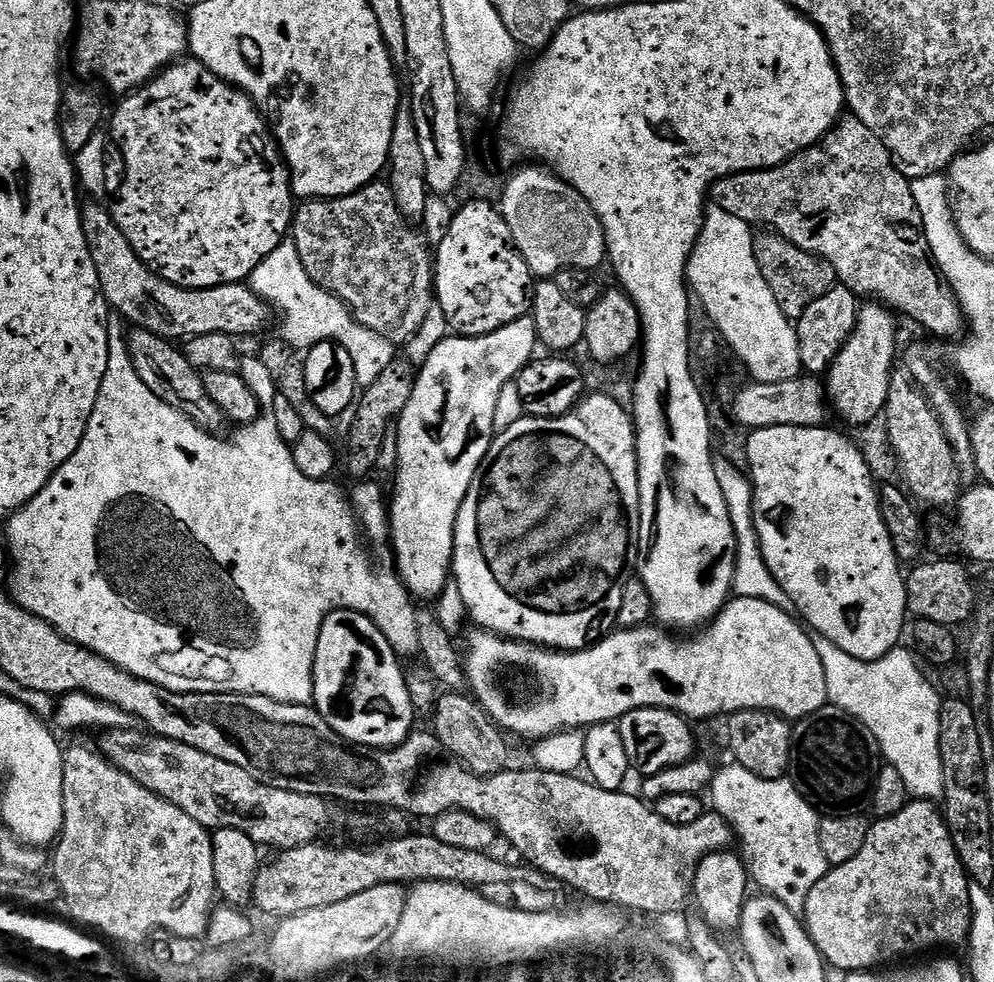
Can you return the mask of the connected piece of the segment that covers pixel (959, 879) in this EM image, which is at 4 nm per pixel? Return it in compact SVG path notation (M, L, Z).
M912 798L903 806L889 811L880 821L869 827L866 838L858 851L851 856L841 859L837 866L829 867L829 870L818 882L814 882L808 889L804 900L804 912L802 911L802 923L808 929L808 937L820 949L820 955L824 957L829 965L844 964L847 960L876 960L883 952L904 952L907 948L932 948L935 944L960 944L963 945L968 939L970 922L970 875L960 860L960 852L956 848L956 842L952 837L952 830L947 819L939 807L933 801L923 798Z

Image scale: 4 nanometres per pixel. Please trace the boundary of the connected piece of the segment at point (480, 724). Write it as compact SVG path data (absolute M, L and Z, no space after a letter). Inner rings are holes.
M448 692L444 696L443 693L436 701L435 716L437 738L453 752L453 757L462 761L473 772L487 774L498 769L507 758L508 744L504 741L505 733L471 695Z

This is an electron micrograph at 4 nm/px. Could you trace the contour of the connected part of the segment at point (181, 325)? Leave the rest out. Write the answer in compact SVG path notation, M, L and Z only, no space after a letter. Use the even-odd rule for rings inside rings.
M100 202L92 203L94 204L88 209L87 207L83 209L82 230L88 235L90 255L96 259L96 279L99 287L111 303L113 300L116 304L129 304L130 307L137 308L142 315L149 316L152 320L161 320L166 327L173 328L174 331L185 332L185 337L188 338L201 336L206 332L241 334L240 332L248 332L251 328L259 326L261 297L253 292L247 283L237 282L210 287L185 286L161 274L155 267L149 266L144 257L132 248L132 243L126 238L126 234L122 234L122 230L116 225L113 213L109 209L107 212Z

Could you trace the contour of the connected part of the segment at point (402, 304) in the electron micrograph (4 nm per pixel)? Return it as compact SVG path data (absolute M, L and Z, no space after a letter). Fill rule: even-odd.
M371 182L362 187L362 194L354 192L354 198L342 196L342 202L334 202L331 198L312 198L299 205L294 216L294 232L314 232L308 236L328 238L328 248L318 250L318 260L310 260L301 254L304 269L312 273L317 284L331 290L344 301L350 298L354 306L350 310L358 310L356 319L389 337L412 336L425 327L422 318L430 318L434 308L434 252L428 244L415 232L413 225L402 224L405 213L401 208L394 208L396 193L386 190L386 182Z

